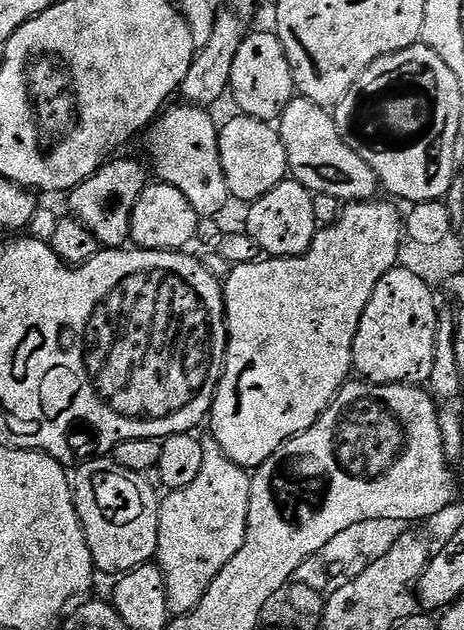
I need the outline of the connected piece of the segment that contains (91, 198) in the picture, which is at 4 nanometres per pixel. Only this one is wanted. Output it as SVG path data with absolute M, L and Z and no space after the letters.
M120 158L106 162L86 182L67 194L72 217L80 220L105 248L121 248L129 242L135 204L139 204L139 196L147 185L144 168L129 158Z

